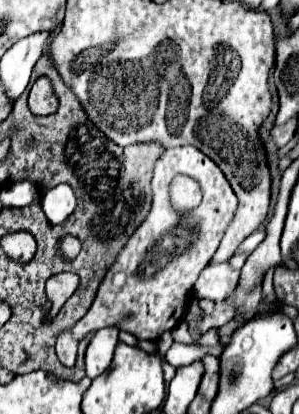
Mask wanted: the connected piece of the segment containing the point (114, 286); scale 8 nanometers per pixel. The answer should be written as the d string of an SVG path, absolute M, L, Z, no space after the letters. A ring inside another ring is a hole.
M195 147L167 149L155 163L153 207L149 211L149 217L141 223L141 227L137 227L129 243L119 253L115 265L107 271L99 293L85 317L57 337L55 349L59 361L65 367L73 367L79 341L87 333L99 331L103 327L119 327L137 339L157 341L167 331L175 311L185 313L193 285L217 251L235 211L237 197L231 185L227 183L221 169L209 157L205 157L205 153ZM175 175L187 175L199 181L199 187L203 191L201 205L185 215L175 213L169 203L169 185Z

